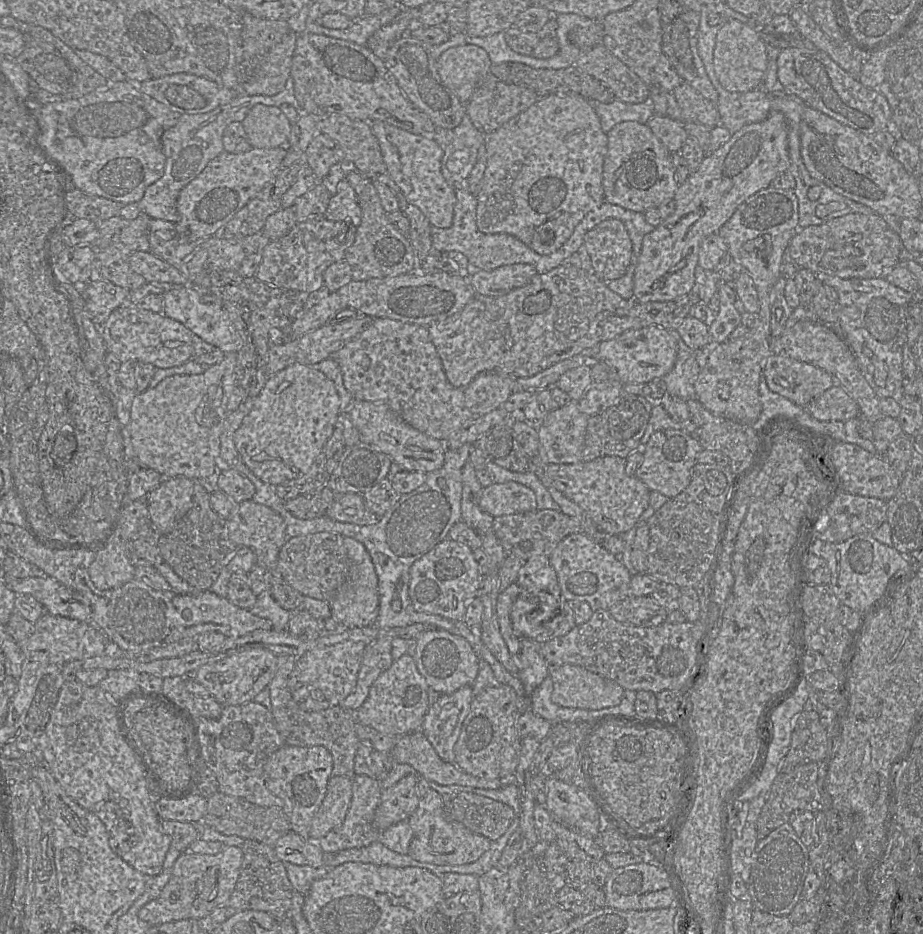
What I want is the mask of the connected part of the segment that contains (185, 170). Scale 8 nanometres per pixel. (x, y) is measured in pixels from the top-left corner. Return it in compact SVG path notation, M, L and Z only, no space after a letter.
M290 75L284 88L275 95L247 95L239 92L231 102L209 112L180 115L177 123L166 129L161 136L162 150L166 157L165 171L160 179L146 188L138 202L141 214L176 223L179 219L176 202L180 191L196 178L213 158L224 151L222 136L225 128L232 122L242 122L248 111L258 103L277 107L288 103L299 111L299 116L304 113L294 96L293 78Z

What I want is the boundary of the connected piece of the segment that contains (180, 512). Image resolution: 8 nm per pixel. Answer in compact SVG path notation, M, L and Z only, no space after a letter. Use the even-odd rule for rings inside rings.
M185 476L165 477L146 496L149 518L159 535L170 532L189 511L195 482Z

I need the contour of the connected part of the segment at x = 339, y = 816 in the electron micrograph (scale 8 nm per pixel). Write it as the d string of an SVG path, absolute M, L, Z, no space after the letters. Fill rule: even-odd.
M331 776L326 795L310 827L310 840L318 841L329 831L342 824L352 800L352 778Z

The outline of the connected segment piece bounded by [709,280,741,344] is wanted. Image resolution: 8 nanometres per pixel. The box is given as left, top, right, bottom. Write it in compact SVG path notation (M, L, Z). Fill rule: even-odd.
M718 280L716 293L719 297L719 311L709 325L709 334L712 342L720 344L728 340L733 330L741 324L741 314L734 306L737 296L731 283Z

